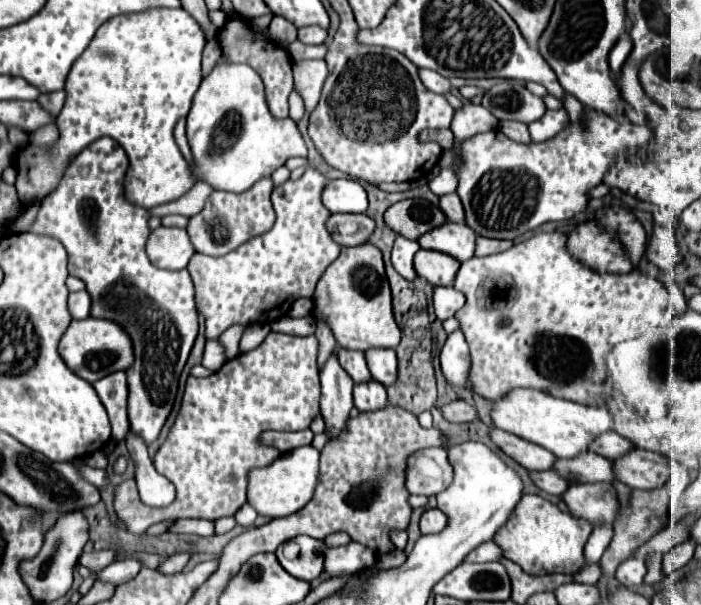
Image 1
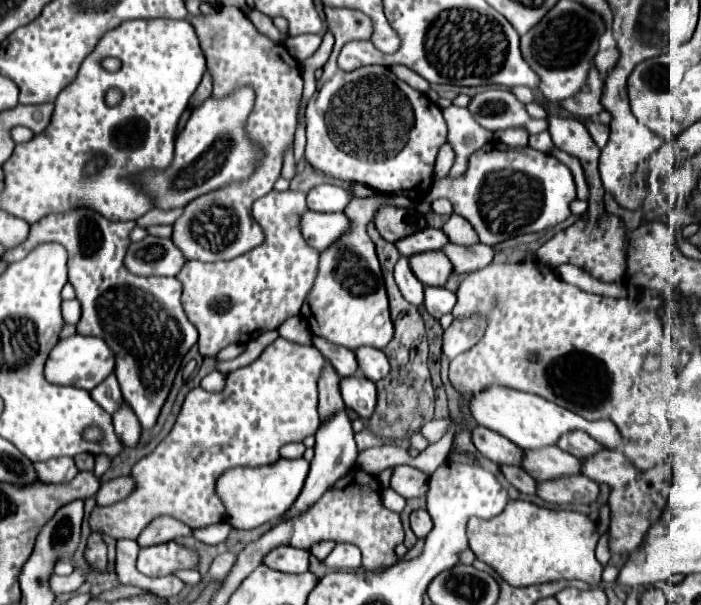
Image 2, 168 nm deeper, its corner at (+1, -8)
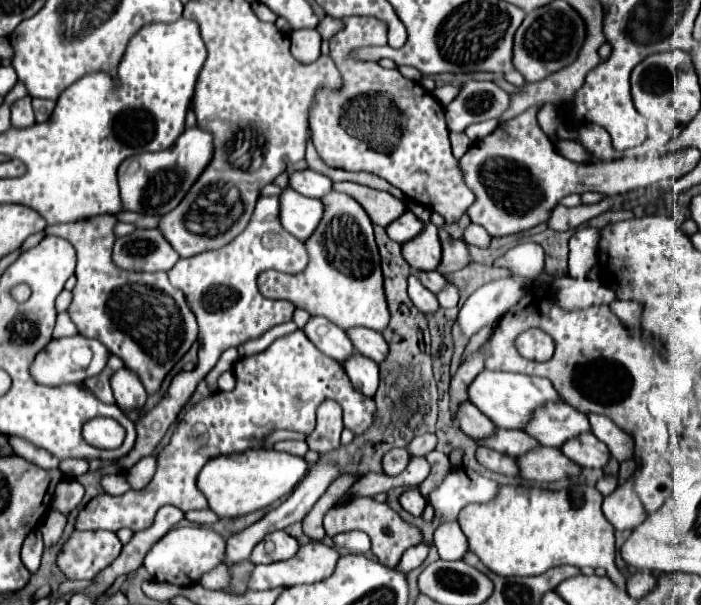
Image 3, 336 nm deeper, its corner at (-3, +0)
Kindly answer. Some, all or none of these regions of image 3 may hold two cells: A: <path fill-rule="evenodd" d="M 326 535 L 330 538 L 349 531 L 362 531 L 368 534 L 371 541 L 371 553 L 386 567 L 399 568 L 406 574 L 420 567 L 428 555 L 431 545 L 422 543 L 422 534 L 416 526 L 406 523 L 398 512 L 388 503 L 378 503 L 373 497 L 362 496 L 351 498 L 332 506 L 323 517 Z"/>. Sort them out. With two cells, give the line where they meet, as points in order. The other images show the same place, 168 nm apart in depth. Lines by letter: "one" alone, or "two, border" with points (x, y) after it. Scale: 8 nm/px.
A: two, border (421, 542), (413, 544), (401, 555), (397, 567)

